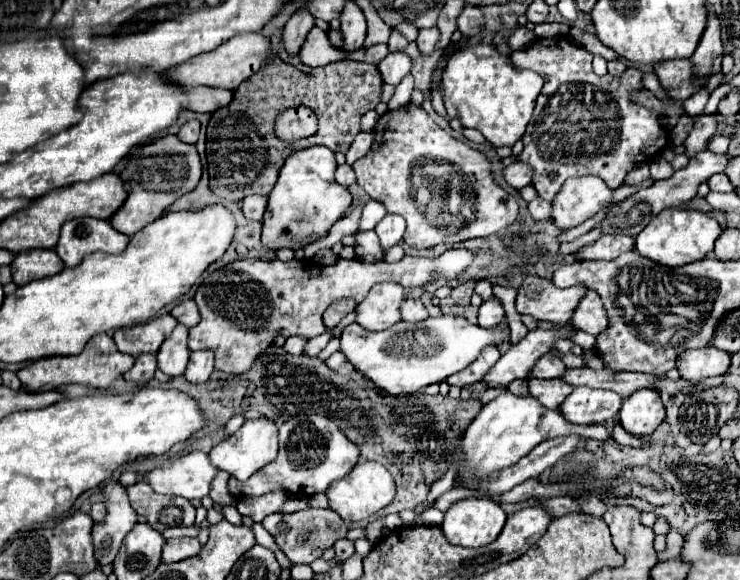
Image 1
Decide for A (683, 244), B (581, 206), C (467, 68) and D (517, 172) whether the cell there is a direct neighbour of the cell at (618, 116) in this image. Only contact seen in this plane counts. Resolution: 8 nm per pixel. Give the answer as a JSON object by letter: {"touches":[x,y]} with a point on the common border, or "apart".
{"A":"apart","B":{"touches":[581,176]},"C":{"touches":[538,93]},"D":{"touches":[530,168]}}

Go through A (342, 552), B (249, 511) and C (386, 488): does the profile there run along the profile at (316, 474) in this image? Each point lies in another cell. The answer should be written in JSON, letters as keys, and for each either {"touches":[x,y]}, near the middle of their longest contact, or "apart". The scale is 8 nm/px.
{"A":"apart","B":{"touches":[265,494]},"C":{"touches":[344,477]}}

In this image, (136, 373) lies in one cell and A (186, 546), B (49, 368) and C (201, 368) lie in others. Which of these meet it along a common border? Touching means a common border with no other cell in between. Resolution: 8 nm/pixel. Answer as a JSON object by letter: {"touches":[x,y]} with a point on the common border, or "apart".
{"A":"apart","B":{"touches":[130,367]},"C":"apart"}

